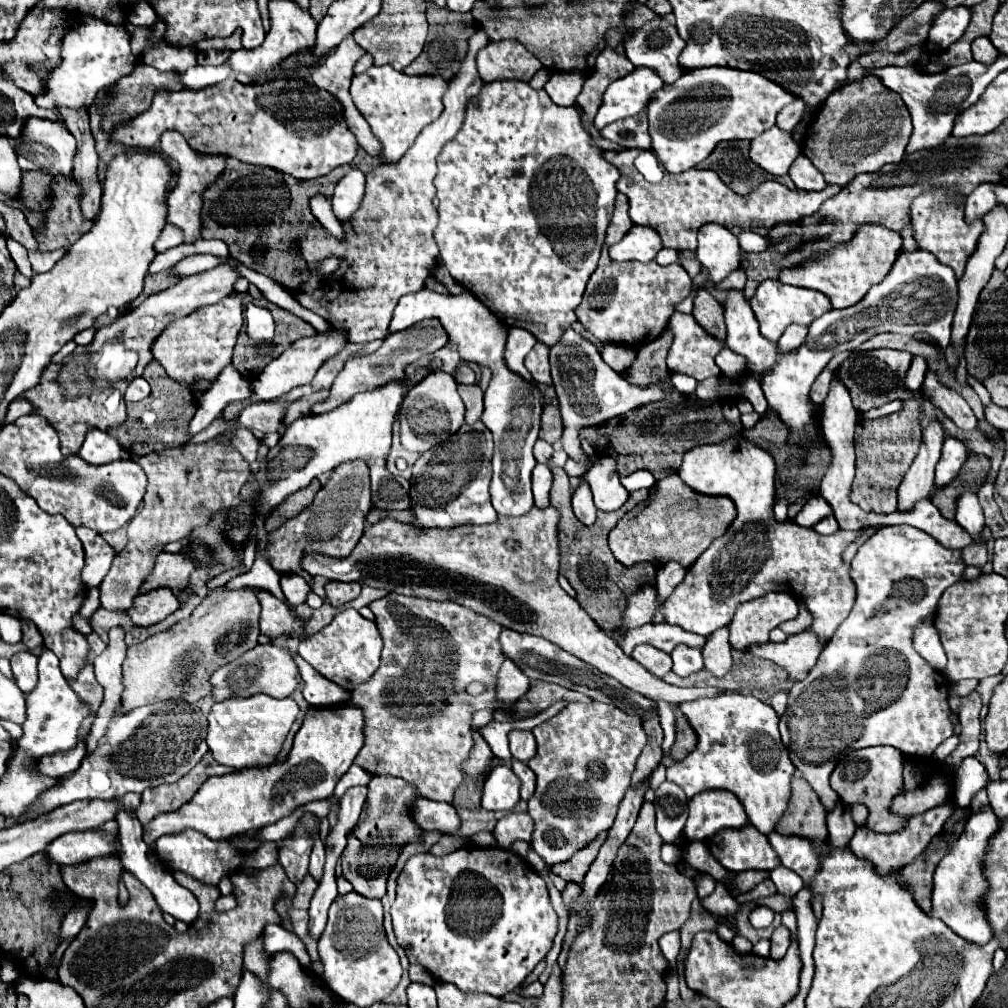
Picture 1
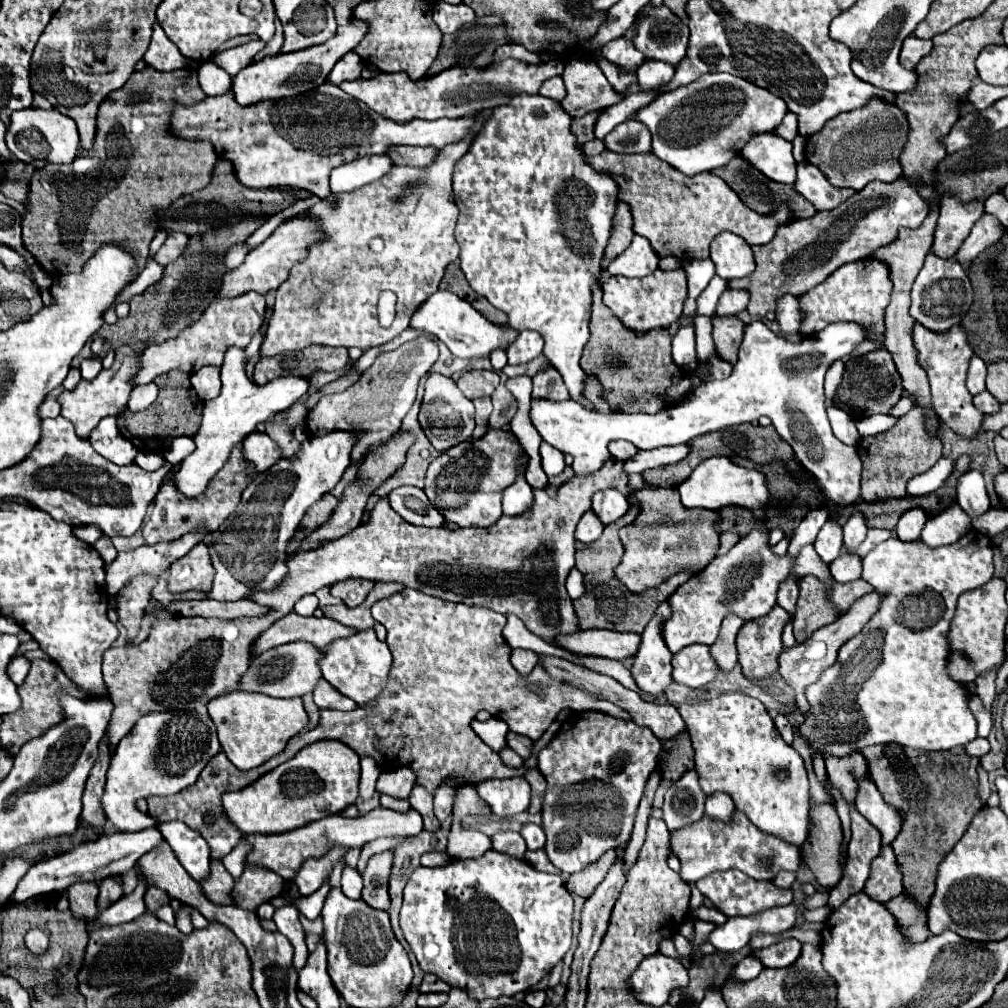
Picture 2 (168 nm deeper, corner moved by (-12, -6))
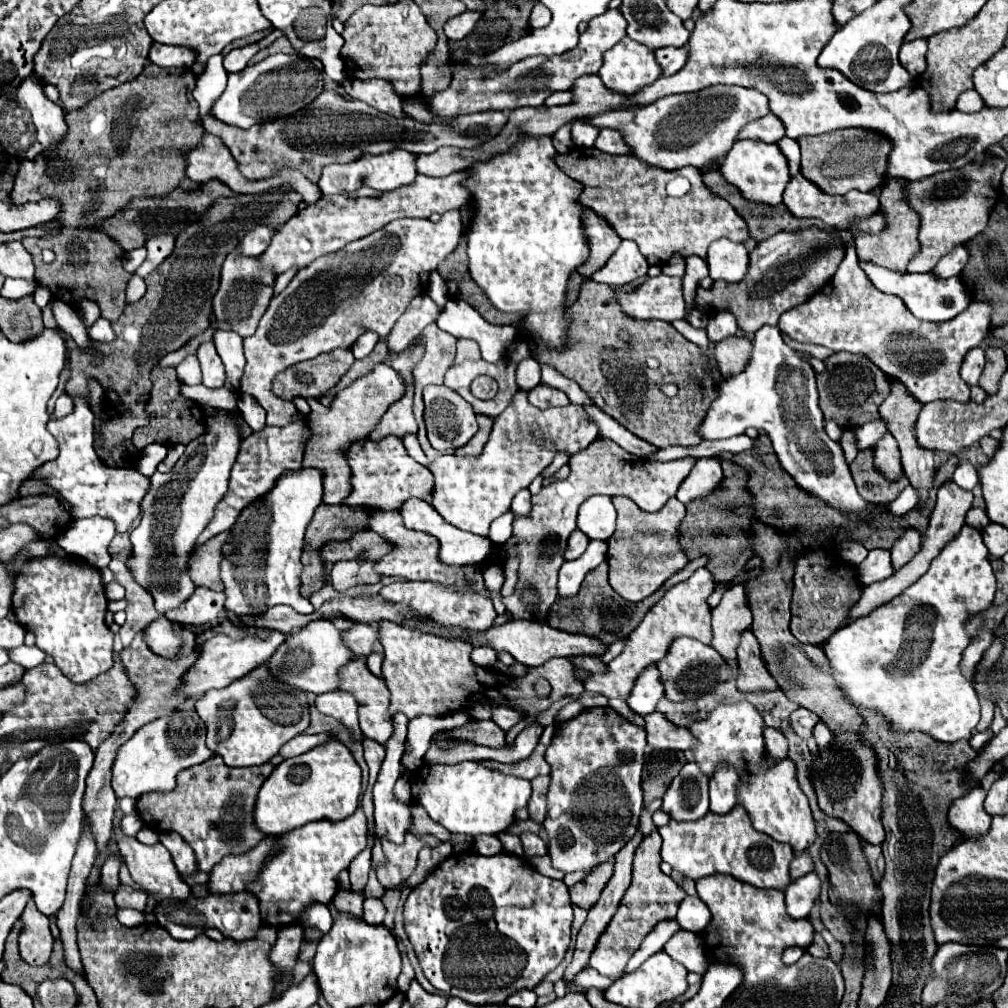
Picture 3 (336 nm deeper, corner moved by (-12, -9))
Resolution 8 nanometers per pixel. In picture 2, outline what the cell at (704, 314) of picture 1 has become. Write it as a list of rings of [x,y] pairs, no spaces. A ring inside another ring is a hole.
[[[713,317],[713,341],[715,351],[723,361],[735,365],[739,345],[743,341],[743,327],[745,323],[737,317]]]

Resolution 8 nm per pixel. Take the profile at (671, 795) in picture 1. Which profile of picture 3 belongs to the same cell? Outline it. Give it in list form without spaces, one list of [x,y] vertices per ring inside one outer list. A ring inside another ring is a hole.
[[[687,762],[663,796],[663,810],[677,822],[699,820],[709,812],[707,776],[695,762]]]

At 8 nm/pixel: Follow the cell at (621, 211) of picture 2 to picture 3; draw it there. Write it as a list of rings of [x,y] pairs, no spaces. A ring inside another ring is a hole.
[[[589,208],[585,210],[583,222],[587,226],[587,238],[591,238],[591,258],[579,268],[579,272],[583,276],[591,276],[611,258],[615,248],[621,244],[621,238],[605,218]]]

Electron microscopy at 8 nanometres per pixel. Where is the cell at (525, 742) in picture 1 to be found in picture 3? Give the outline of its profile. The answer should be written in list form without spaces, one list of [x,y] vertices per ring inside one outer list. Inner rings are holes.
[[[473,720],[467,728],[455,730],[455,732],[451,730],[447,734],[459,740],[481,744],[481,746],[491,746],[491,748],[505,746],[505,732],[493,720]]]

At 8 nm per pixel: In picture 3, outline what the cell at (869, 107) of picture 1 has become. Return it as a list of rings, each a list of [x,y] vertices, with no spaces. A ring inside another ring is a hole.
[[[841,128],[819,136],[803,136],[797,140],[801,146],[801,174],[815,182],[827,194],[847,194],[849,190],[873,192],[885,182],[889,154],[893,142],[869,128]]]

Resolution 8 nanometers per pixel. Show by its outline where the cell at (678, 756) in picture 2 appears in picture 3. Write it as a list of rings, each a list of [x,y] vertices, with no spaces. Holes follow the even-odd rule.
[[[653,750],[645,756],[643,766],[643,792],[645,806],[653,798],[661,798],[671,784],[671,780],[681,772],[687,764],[685,752],[681,750]]]

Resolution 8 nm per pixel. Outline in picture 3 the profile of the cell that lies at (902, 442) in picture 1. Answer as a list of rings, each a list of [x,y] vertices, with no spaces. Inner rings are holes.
[[[867,448],[857,454],[857,458],[851,462],[851,472],[857,484],[857,490],[863,500],[873,504],[889,504],[893,502],[899,492],[909,486],[909,480],[905,474],[901,474],[897,480],[889,480],[873,464],[875,450]]]

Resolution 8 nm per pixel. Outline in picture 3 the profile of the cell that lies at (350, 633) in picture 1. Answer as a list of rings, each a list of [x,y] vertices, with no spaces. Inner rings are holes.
[[[351,658],[345,666],[341,666],[341,670],[339,670],[339,690],[345,690],[355,696],[355,700],[359,704],[359,726],[363,730],[363,736],[371,738],[379,744],[385,744],[393,732],[393,720],[389,718],[389,710],[387,710],[389,708],[389,690],[385,686],[385,680],[375,676],[369,670],[367,662],[361,658]]]

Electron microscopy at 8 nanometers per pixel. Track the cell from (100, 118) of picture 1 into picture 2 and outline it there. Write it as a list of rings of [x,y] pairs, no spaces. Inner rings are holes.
[[[145,67],[143,71],[135,71],[121,89],[111,91],[111,95],[107,95],[99,105],[93,149],[77,151],[83,169],[77,169],[75,161],[63,167],[47,163],[47,167],[35,169],[23,211],[23,247],[27,247],[47,273],[53,277],[79,273],[83,263],[87,263],[101,243],[127,243],[139,259],[149,257],[147,247],[157,233],[157,223],[151,221],[151,215],[161,203],[167,207],[173,199],[203,189],[211,181],[211,171],[217,161],[215,149],[209,141],[179,139],[167,131],[167,125],[171,127],[171,103],[187,103],[191,97],[197,99],[197,103],[205,99],[197,77],[191,75],[189,69],[161,73],[153,67]]]

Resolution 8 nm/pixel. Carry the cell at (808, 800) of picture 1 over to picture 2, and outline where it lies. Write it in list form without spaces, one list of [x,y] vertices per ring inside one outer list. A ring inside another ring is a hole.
[[[819,805],[811,815],[809,839],[801,845],[805,863],[815,873],[817,883],[833,889],[841,879],[843,829],[833,805]]]

